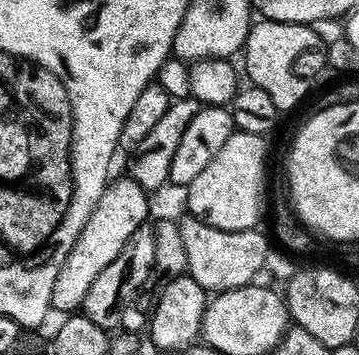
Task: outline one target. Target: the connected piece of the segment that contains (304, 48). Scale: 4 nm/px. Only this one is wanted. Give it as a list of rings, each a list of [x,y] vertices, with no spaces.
[[[273,19],[253,22],[248,30],[248,40],[242,52],[243,74],[248,74],[247,82],[251,86],[266,89],[282,113],[294,110],[307,97],[316,74],[325,70],[326,43],[320,40],[316,30],[315,26],[306,23],[279,23]]]

